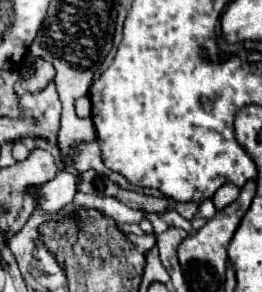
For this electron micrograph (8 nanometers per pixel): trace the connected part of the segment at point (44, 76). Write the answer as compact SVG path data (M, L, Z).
M33 59L35 63L35 75L31 79L23 79L21 85L25 91L35 93L35 91L43 91L43 87L47 87L49 83L55 81L55 69L51 63L45 63L41 59Z

